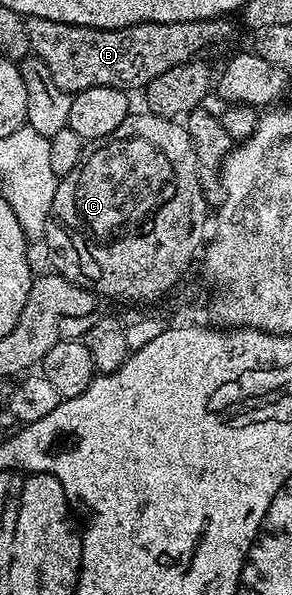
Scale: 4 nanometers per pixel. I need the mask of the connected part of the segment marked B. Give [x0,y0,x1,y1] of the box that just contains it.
[27,17,235,96]

